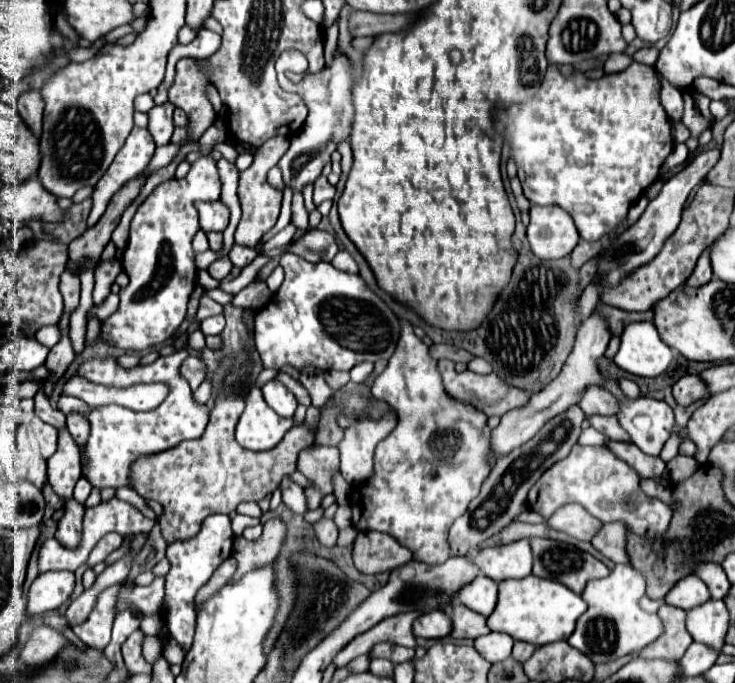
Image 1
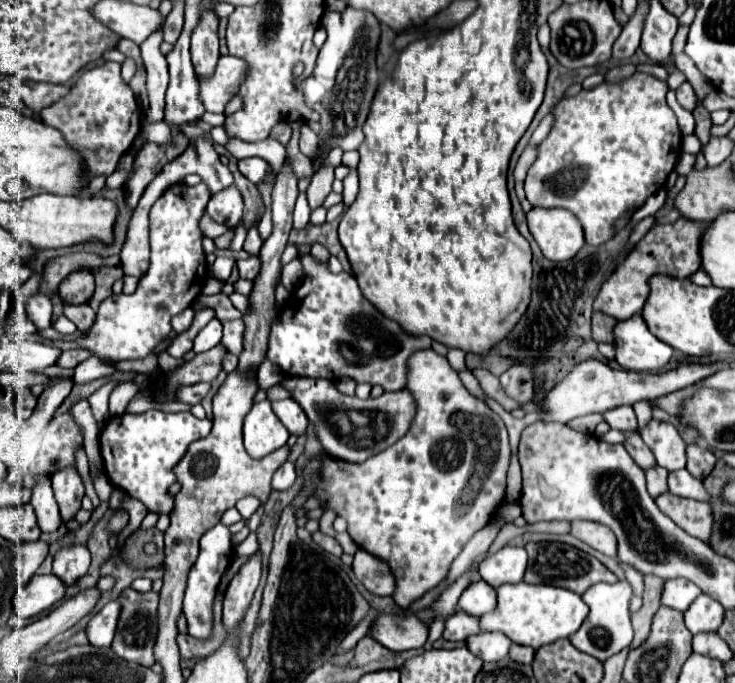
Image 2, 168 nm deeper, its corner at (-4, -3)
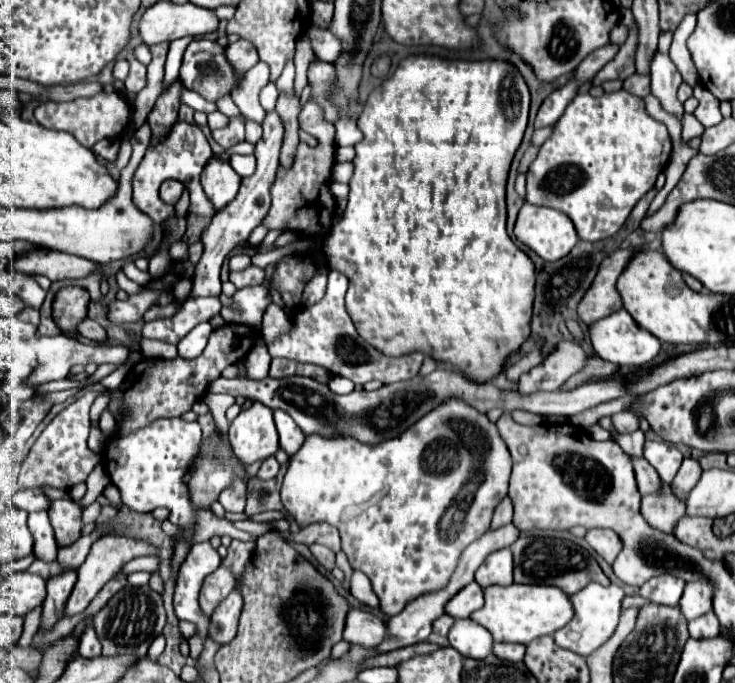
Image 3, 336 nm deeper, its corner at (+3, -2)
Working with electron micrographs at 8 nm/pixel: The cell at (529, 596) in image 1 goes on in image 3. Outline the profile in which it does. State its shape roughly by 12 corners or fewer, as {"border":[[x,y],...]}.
{"border":[[492,585],[470,619],[528,645],[570,623],[554,585]]}

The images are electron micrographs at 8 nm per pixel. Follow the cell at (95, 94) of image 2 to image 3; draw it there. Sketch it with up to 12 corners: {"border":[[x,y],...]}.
{"border":[[116,91],[68,103],[42,101],[42,127],[68,131],[84,147],[116,139],[130,105]]}

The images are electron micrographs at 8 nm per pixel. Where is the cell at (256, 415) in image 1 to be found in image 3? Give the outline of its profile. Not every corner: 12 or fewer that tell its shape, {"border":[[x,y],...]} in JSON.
{"border":[[254,401],[230,423],[242,463],[278,451],[272,409]]}

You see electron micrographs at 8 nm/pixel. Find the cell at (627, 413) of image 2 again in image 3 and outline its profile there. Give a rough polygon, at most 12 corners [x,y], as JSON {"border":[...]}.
{"border":[[614,413],[612,425],[618,433],[638,429],[634,413]]}

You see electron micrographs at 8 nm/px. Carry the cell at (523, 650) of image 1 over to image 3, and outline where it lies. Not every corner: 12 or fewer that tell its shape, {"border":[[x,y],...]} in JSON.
{"border":[[494,643],[494,655],[522,661],[524,645]]}

